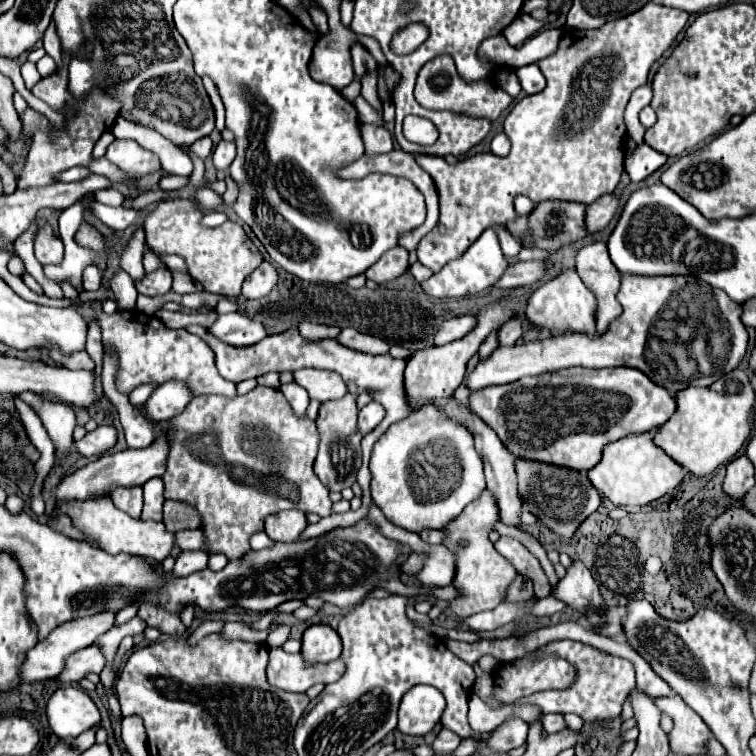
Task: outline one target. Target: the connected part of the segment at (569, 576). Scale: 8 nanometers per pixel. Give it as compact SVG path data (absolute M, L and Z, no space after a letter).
M573 558L571 568L567 568L565 578L559 580L551 595L557 600L567 602L571 608L579 612L587 612L593 608L597 610L605 604L589 568L585 568L585 564L579 558Z

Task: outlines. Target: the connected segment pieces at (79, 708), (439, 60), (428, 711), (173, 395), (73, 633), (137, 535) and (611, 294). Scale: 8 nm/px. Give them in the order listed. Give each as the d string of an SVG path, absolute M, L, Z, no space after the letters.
M59 688L47 704L51 730L61 742L69 742L89 728L101 728L101 714L85 690Z
M447 54L429 60L419 70L417 84L415 84L415 98L417 98L417 102L423 102L423 106L429 110L451 110L451 112L463 112L463 114L471 114L471 116L485 116L489 120L495 120L513 100L493 80L487 84L485 82L475 82L475 84L465 82L463 84L463 80L457 74L453 58Z
M415 686L401 700L397 728L403 734L423 736L431 732L433 726L439 722L443 708L445 700L437 688Z
M169 380L161 384L151 398L143 404L147 408L147 416L153 420L169 420L183 412L183 408L191 402L193 392L183 384L183 380Z
M97 612L93 616L75 618L75 620L67 622L67 624L61 624L45 640L37 642L37 646L27 652L27 658L25 658L25 664L23 664L23 672L21 672L23 682L37 682L37 680L53 680L53 678L57 678L65 668L67 656L71 656L77 650L83 650L83 648L91 646L93 642L97 642L99 636L103 636L113 626L115 626L115 612Z
M97 498L97 500L85 500L85 502L67 502L59 508L61 514L67 514L73 524L87 532L93 540L97 540L99 548L109 554L127 552L133 556L147 556L157 562L163 562L167 556L171 556L171 550L175 548L175 534L165 528L163 522L153 520L135 520L115 508L111 498Z
M593 242L583 246L577 252L577 274L581 280L595 292L597 298L597 332L605 332L607 324L621 316L623 308L617 302L617 292L621 286L621 276L615 272L615 264L611 264L611 258L607 256L607 244L605 242Z

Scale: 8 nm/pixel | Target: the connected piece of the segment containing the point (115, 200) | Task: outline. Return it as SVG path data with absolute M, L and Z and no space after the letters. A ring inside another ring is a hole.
M111 186L111 188L95 192L95 200L101 202L101 204L107 204L107 206L121 206L123 200L125 200L125 196L115 186Z

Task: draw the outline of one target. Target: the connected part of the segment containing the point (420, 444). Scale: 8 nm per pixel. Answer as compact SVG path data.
M435 406L421 408L419 412L411 414L409 418L393 424L375 444L371 462L371 498L383 510L387 520L393 524L409 530L421 532L425 528L443 528L447 522L457 518L463 508L477 500L479 494L485 490L485 476L483 476L483 462L473 446L473 436L453 422L449 422Z

